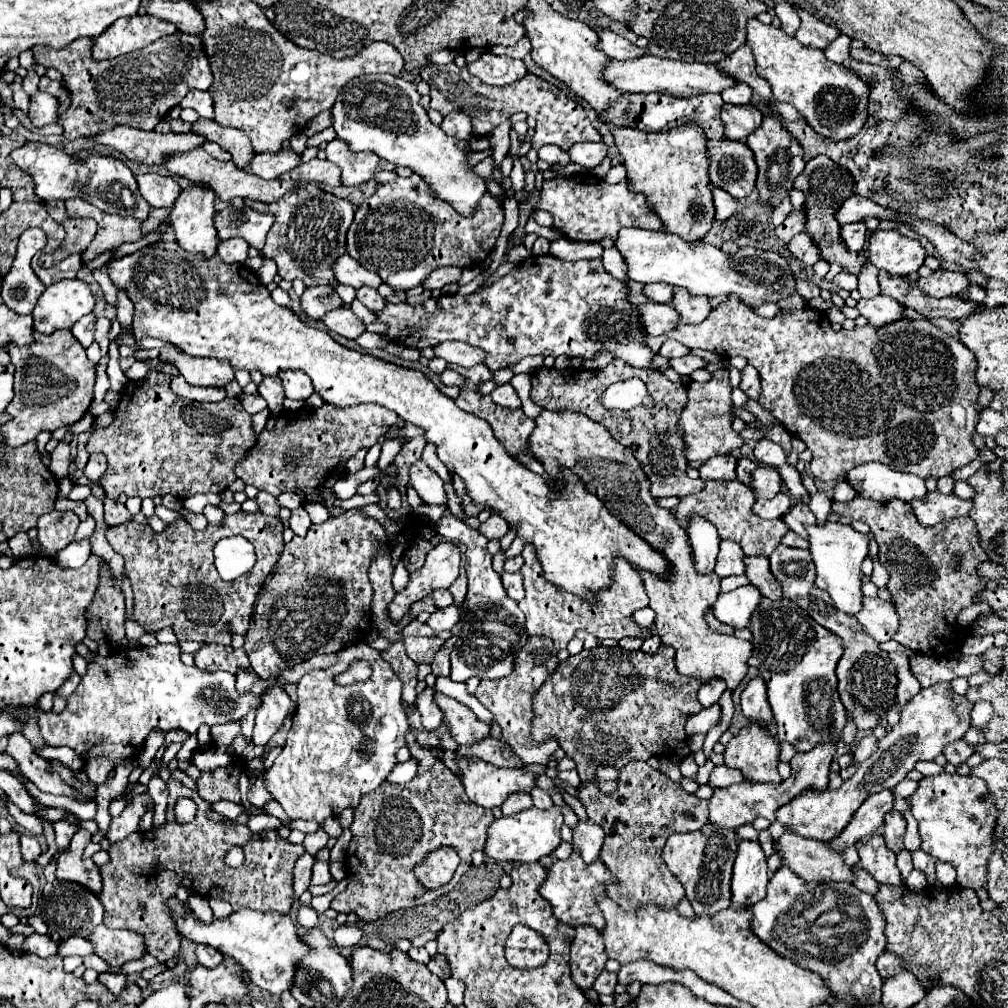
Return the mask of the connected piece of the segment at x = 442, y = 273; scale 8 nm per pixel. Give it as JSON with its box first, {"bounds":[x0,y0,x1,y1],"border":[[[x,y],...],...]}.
{"bounds":[422,267,462,289],"border":[[[440,267],[428,275],[428,279],[422,283],[424,289],[442,289],[444,285],[458,281],[462,275],[460,267]]]}

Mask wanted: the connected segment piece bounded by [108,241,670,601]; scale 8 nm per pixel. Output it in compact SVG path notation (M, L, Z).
M158 241L152 243L132 255L124 255L114 259L108 265L108 275L118 291L126 291L130 301L134 303L134 337L140 341L142 337L160 337L182 349L186 355L194 357L214 357L226 359L234 369L254 371L258 369L264 375L278 375L286 369L302 369L310 375L314 391L336 407L350 407L360 403L378 403L390 411L394 411L406 423L414 423L426 431L426 441L438 447L440 461L462 477L466 483L468 495L474 503L484 503L494 513L504 517L510 527L518 531L518 535L526 543L536 545L538 561L544 569L544 577L554 585L578 593L586 599L594 599L594 591L610 585L612 579L612 561L614 557L624 557L630 565L638 569L646 569L656 575L668 575L670 567L664 555L654 551L644 539L640 539L632 529L620 523L596 495L588 493L582 481L566 481L564 487L558 485L558 499L550 501L550 487L542 479L542 475L530 471L520 465L514 457L510 457L504 445L494 437L492 427L476 415L460 411L460 407L442 395L436 385L422 375L420 371L404 369L394 363L386 363L372 355L360 355L358 351L346 349L336 343L326 331L304 325L288 307L280 307L272 301L270 291L258 281L256 273L248 271L244 265L226 265L218 255L212 259L204 259L202 255L192 255L178 247L176 241Z

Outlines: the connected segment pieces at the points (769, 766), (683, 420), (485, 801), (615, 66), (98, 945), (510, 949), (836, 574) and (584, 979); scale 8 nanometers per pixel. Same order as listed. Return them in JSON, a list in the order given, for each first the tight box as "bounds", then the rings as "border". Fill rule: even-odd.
[{"bounds":[724,723,782,783],"border":[[[748,723],[726,745],[724,765],[742,771],[744,779],[752,783],[782,783],[776,769],[778,753],[778,741],[766,735],[762,725]]]},{"bounds":[680,371,742,461],"border":[[[716,371],[708,383],[688,383],[688,405],[680,417],[680,431],[684,439],[684,455],[688,461],[708,461],[716,455],[728,455],[742,447],[742,439],[732,429],[732,415],[730,415],[730,393],[732,385],[728,379],[728,371]]]},{"bounds":[456,755,536,807],"border":[[[456,755],[460,781],[472,803],[482,807],[500,807],[510,793],[530,791],[536,785],[536,775],[528,769],[500,769],[482,759],[464,759]]]},{"bounds":[604,55,736,97],"border":[[[642,55],[638,59],[630,61],[618,61],[608,59],[604,67],[604,81],[608,81],[610,87],[616,87],[620,91],[628,93],[654,93],[664,91],[674,97],[688,97],[688,95],[700,95],[700,93],[720,93],[724,87],[732,87],[736,81],[728,75],[724,75],[716,65],[706,63],[686,63],[686,61],[672,61],[672,59],[660,59],[656,55]]]},{"bounds":[86,925,146,969],"border":[[[98,925],[86,937],[94,945],[94,953],[102,957],[112,969],[118,969],[126,961],[140,959],[146,953],[144,937],[134,931],[116,931]]]},{"bounds":[505,924,548,967],"border":[[[518,924],[506,941],[505,957],[514,967],[542,967],[548,959],[548,943],[536,931]]]},{"bounds":[808,521,868,615],"border":[[[826,521],[822,525],[814,523],[808,527],[808,551],[816,565],[816,587],[828,591],[836,607],[850,615],[856,615],[862,607],[862,571],[860,565],[868,555],[868,537],[864,533],[854,531],[850,525]]]},{"bounds":[570,925,608,989],"border":[[[590,925],[576,927],[576,937],[570,947],[570,967],[572,979],[580,989],[590,989],[596,977],[604,971],[604,963],[608,961],[602,933]]]}]

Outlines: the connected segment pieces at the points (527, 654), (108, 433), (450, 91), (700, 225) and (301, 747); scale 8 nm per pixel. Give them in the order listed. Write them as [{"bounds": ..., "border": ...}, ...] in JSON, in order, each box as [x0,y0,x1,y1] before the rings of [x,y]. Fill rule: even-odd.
[{"bounds":[474,637,558,763],"border":[[[530,637],[524,651],[518,653],[514,671],[510,677],[500,679],[500,681],[480,681],[478,689],[474,691],[474,697],[492,713],[494,723],[500,725],[502,729],[502,739],[510,743],[514,753],[526,763],[550,763],[554,751],[558,749],[556,741],[546,741],[546,743],[536,743],[530,739],[530,721],[532,721],[532,695],[538,691],[538,687],[548,679],[548,675],[556,669],[558,657],[556,649],[552,645],[552,639],[548,637]]]},{"bounds":[86,371,254,501],"border":[[[150,371],[150,373],[148,373],[144,379],[140,379],[140,381],[130,381],[130,383],[122,389],[122,399],[120,399],[120,403],[118,403],[118,407],[116,407],[116,411],[114,411],[114,421],[112,421],[108,427],[96,429],[96,431],[90,435],[90,439],[88,439],[88,443],[86,443],[86,451],[88,451],[88,453],[104,453],[106,459],[108,459],[108,469],[106,469],[106,473],[100,477],[100,485],[102,485],[102,489],[104,489],[104,493],[106,493],[108,499],[118,499],[120,495],[126,495],[126,497],[140,497],[140,499],[150,497],[150,499],[152,499],[152,497],[156,497],[156,495],[162,497],[162,495],[168,495],[168,493],[170,493],[170,495],[178,497],[180,501],[184,501],[184,499],[188,499],[188,497],[192,497],[192,495],[196,495],[196,493],[222,493],[222,491],[236,479],[236,475],[234,475],[236,463],[244,457],[246,449],[250,449],[250,447],[254,445],[252,417],[244,411],[244,407],[240,405],[240,399],[226,397],[226,399],[222,399],[222,401],[218,401],[218,403],[196,403],[196,401],[184,399],[184,397],[178,397],[176,393],[172,393],[170,381],[172,381],[172,377],[162,375],[162,373],[156,373],[156,371]]]},{"bounds":[420,63,602,151],"border":[[[448,63],[422,67],[420,77],[430,85],[430,107],[442,115],[448,115],[454,109],[468,113],[472,117],[476,137],[490,135],[494,127],[498,127],[514,113],[526,113],[528,117],[536,119],[536,135],[532,139],[534,149],[540,149],[544,145],[558,145],[562,151],[568,151],[578,141],[602,141],[600,133],[588,121],[586,111],[580,107],[580,103],[536,75],[528,73],[524,79],[518,79],[512,85],[492,87],[470,75],[466,67],[460,69],[454,63]]]},{"bounds":[608,123,714,243],"border":[[[696,123],[682,125],[664,133],[642,133],[630,127],[608,125],[614,133],[616,147],[628,169],[628,187],[646,195],[646,203],[662,219],[664,231],[680,235],[690,243],[704,239],[714,225],[714,203],[708,179],[706,137]]]},{"bounds":[264,643,408,823],"border":[[[356,643],[352,647],[346,647],[344,651],[338,651],[336,657],[338,661],[332,667],[312,669],[298,681],[296,713],[292,717],[294,723],[288,731],[282,753],[276,757],[272,769],[268,769],[264,775],[268,791],[282,805],[290,819],[312,819],[322,823],[328,817],[336,817],[346,807],[356,807],[364,793],[374,791],[382,781],[386,781],[386,775],[396,765],[396,751],[404,747],[404,733],[408,731],[408,721],[400,705],[402,683],[394,675],[392,667],[380,657],[380,651],[372,649],[366,643]],[[354,659],[364,659],[372,665],[370,679],[344,687],[336,685],[332,677],[348,669]]]}]

